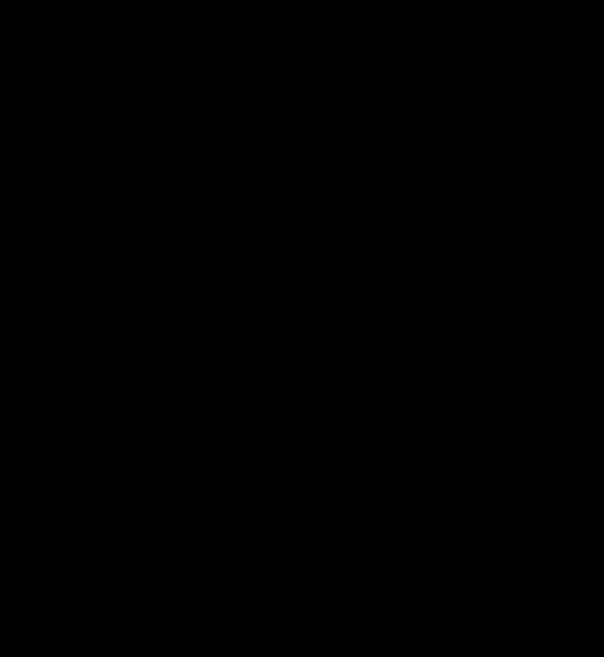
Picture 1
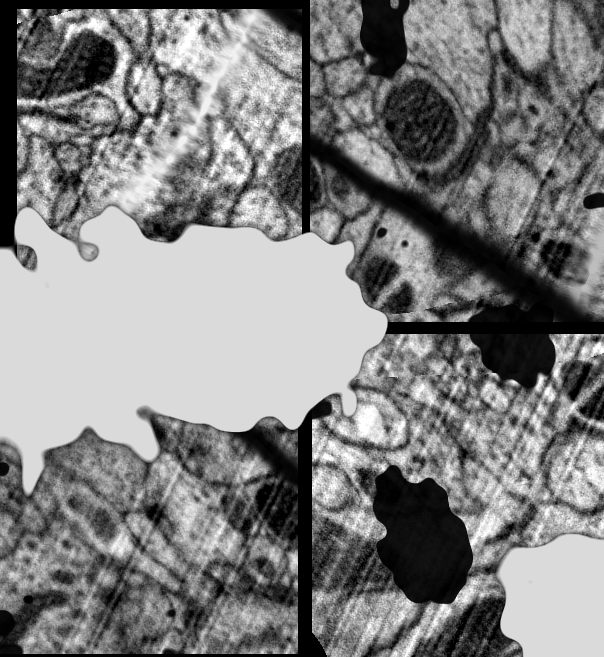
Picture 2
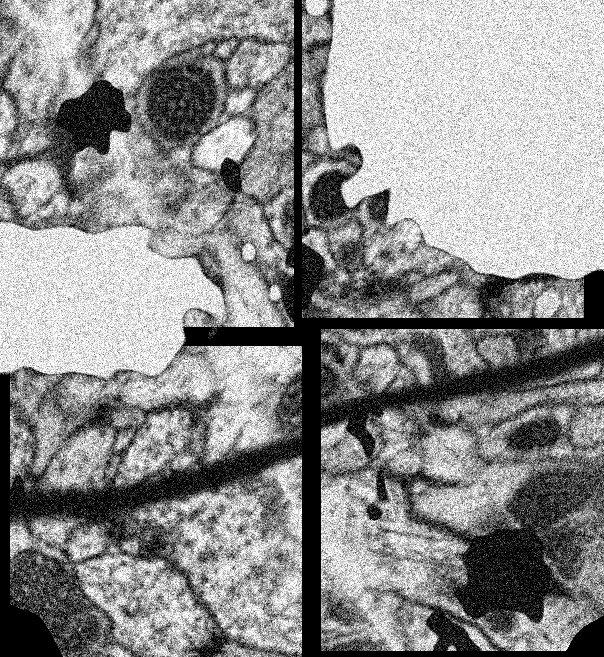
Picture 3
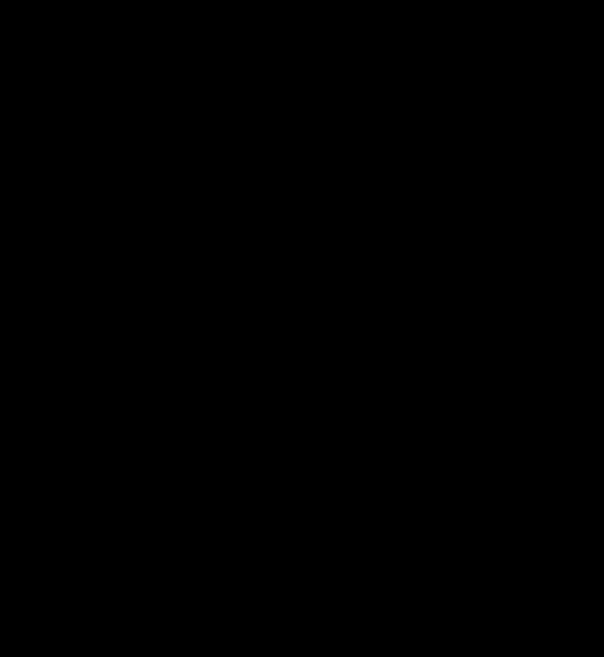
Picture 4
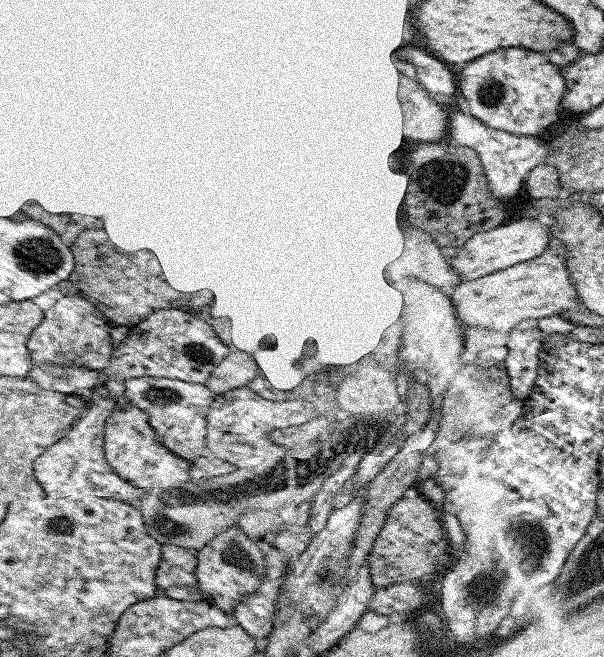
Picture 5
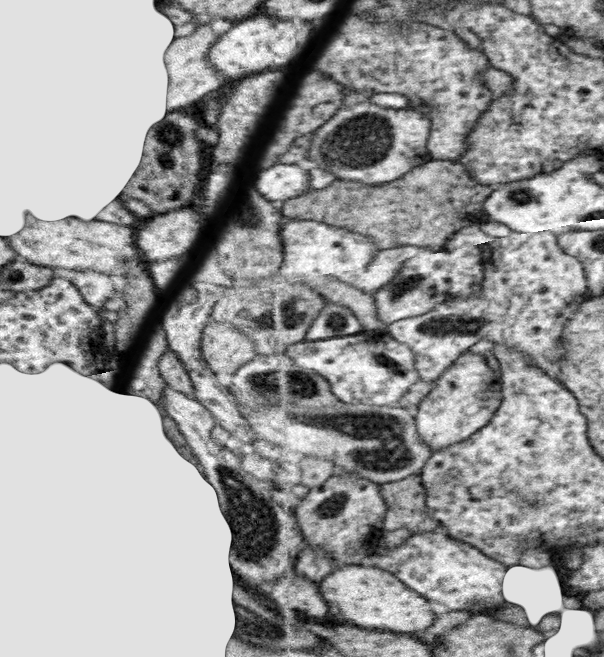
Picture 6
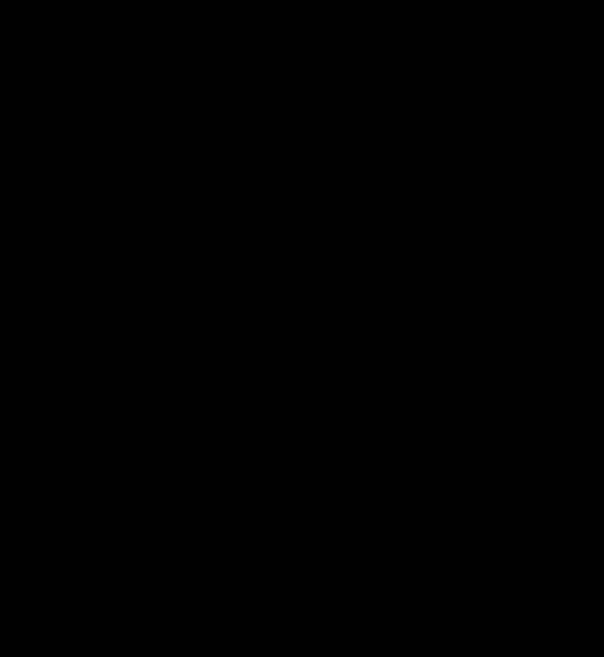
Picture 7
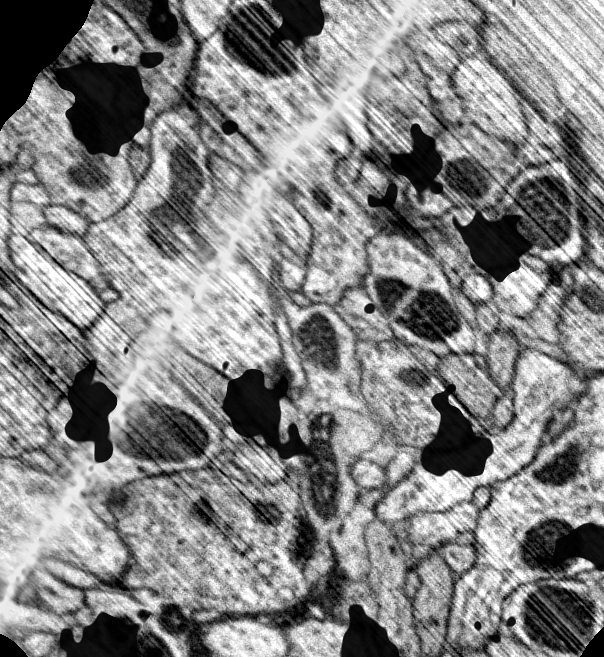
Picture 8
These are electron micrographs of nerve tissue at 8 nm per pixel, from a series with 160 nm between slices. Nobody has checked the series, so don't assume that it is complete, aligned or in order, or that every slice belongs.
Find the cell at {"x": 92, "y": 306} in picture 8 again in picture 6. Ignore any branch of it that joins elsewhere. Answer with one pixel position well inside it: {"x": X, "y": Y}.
{"x": 564, "y": 204}

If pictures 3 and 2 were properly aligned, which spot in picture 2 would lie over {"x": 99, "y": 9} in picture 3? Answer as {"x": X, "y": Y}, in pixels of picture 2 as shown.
{"x": 500, "y": 35}

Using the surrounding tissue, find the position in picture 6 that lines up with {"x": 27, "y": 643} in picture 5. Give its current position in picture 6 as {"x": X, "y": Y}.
{"x": 567, "y": 567}

